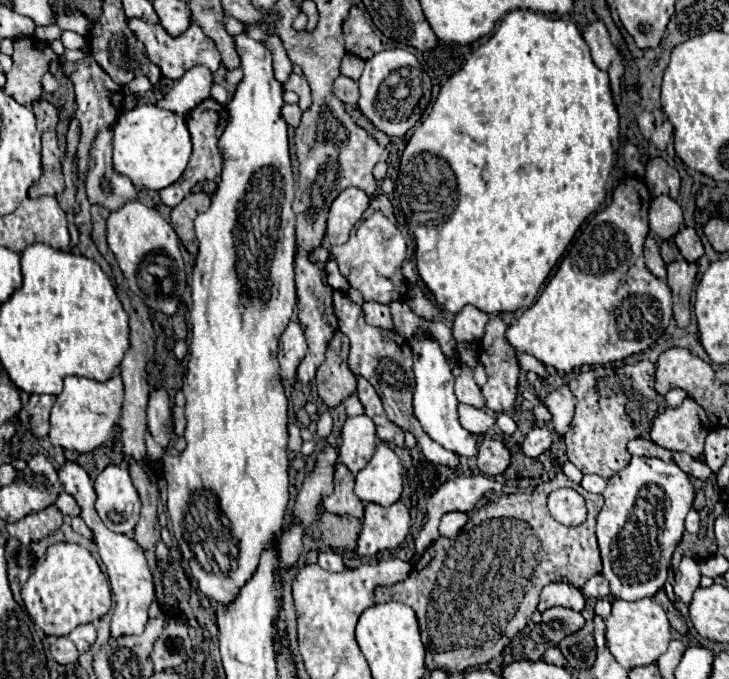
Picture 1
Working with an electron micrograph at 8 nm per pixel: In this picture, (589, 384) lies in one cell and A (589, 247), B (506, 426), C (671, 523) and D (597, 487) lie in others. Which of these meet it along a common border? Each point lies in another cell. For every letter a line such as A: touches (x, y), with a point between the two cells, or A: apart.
A: touches (615, 362)
B: apart
C: touches (621, 469)
D: touches (596, 475)

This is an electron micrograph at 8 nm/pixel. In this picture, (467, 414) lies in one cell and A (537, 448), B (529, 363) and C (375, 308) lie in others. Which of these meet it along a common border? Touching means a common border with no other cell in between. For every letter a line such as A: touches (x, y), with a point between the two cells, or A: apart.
A: apart
B: apart
C: apart

